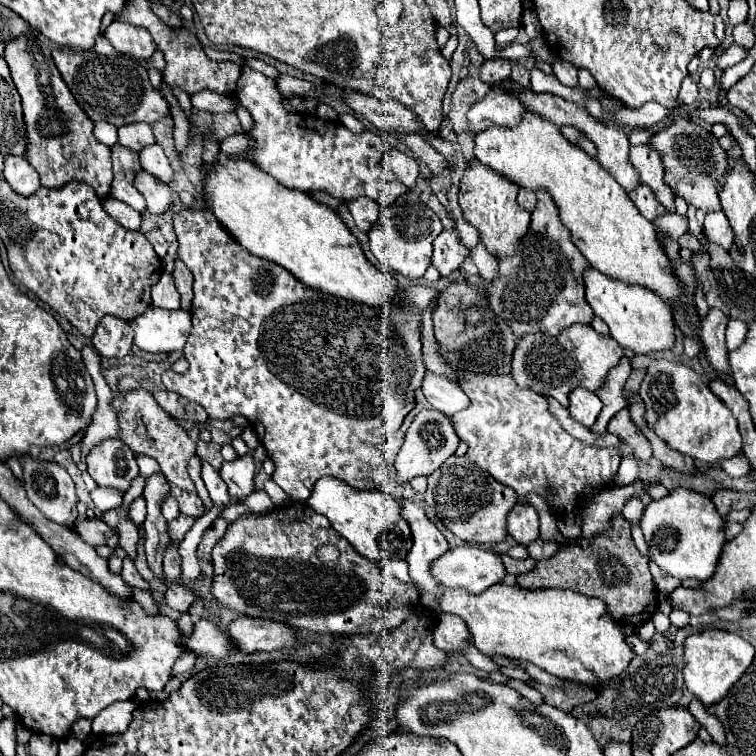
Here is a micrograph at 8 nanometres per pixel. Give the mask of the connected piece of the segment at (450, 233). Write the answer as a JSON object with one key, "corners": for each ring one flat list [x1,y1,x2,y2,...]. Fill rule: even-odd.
{"corners":[[443,230,433,242,433,266,441,272,441,276,449,276,457,270,467,256,465,246,459,242,455,230]]}

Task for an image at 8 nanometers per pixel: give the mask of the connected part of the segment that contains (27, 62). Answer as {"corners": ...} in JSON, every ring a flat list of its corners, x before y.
{"corners":[[35,34,19,36,5,48,5,60,23,100,23,120,27,126,25,158,39,172,41,186,61,188,71,180,79,180,89,184,99,198,107,198,113,182,111,148,95,138,95,124,87,118,73,94,67,90,59,70,53,66,49,46,31,36]]}

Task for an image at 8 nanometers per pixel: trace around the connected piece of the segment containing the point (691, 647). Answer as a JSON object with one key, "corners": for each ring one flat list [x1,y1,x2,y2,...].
{"corners":[[705,630,699,634,691,634,685,640,685,666,683,678,689,692,693,692,705,706,719,702,727,694,727,690,737,682,743,672,749,668,755,656,755,648,745,642,741,636,723,630]]}

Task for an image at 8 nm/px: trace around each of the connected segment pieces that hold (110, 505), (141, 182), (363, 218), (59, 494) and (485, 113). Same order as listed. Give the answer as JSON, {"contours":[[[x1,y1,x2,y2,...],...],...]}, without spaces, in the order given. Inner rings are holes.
{"contours":[[[97,486,91,492,91,500,95,502,95,506,102,512,107,512,115,508,115,506,119,506,121,498,123,498,123,494,117,492,117,490,111,490,111,488,99,488]],[[139,172,135,178,135,188,145,196,149,212,151,214,167,214,171,210,171,202,173,202,173,192,167,184,159,182,157,178,151,178,151,174,147,172]],[[357,198,357,200,351,200,349,204,349,210,351,210,351,216,355,218,355,224,361,232,369,232,371,226,377,222,377,216,379,216,379,204,371,198]],[[23,456,23,472,25,472,25,490,29,500,45,514,45,518,53,520,55,524,71,528,77,520,77,496,75,496,75,484,69,478,69,474,53,462,39,462,33,456]],[[491,88,491,92,479,100,467,112,469,130,479,134,489,126,515,126,523,114,525,106,513,98,513,94,503,94,501,90]]]}

